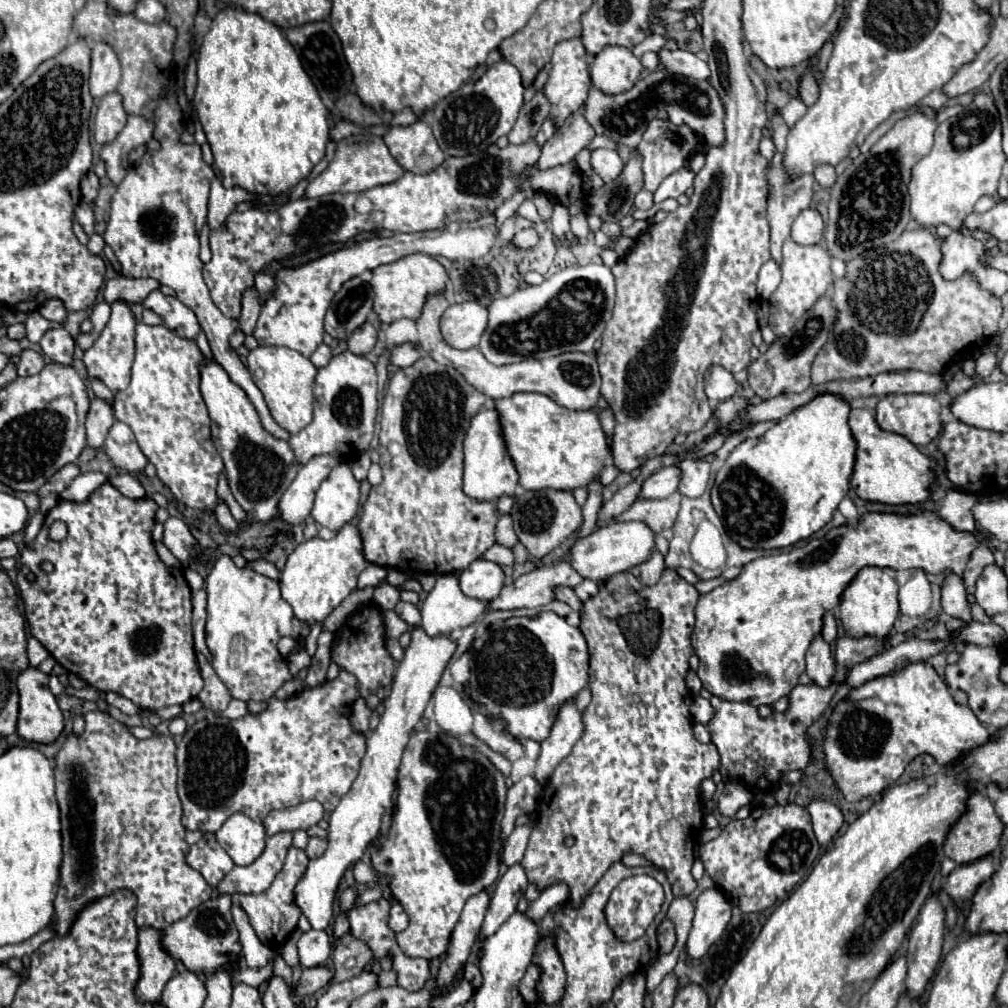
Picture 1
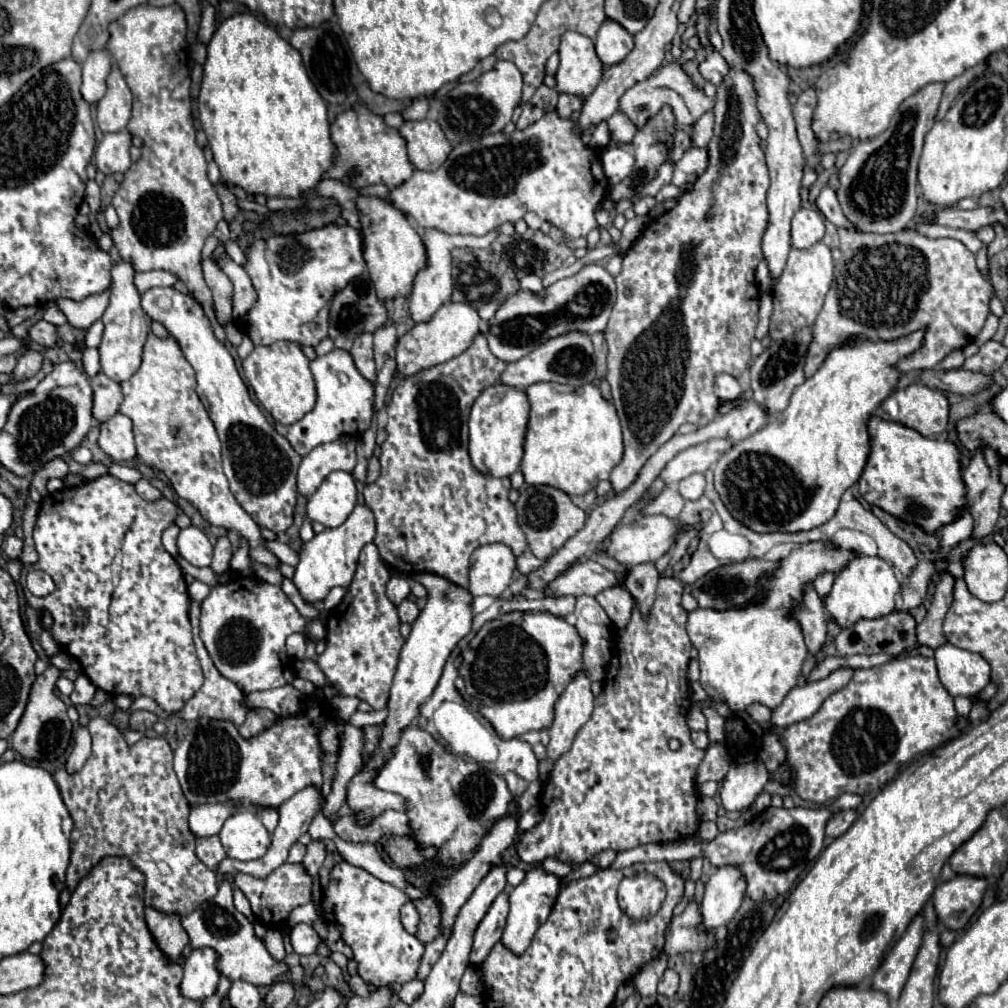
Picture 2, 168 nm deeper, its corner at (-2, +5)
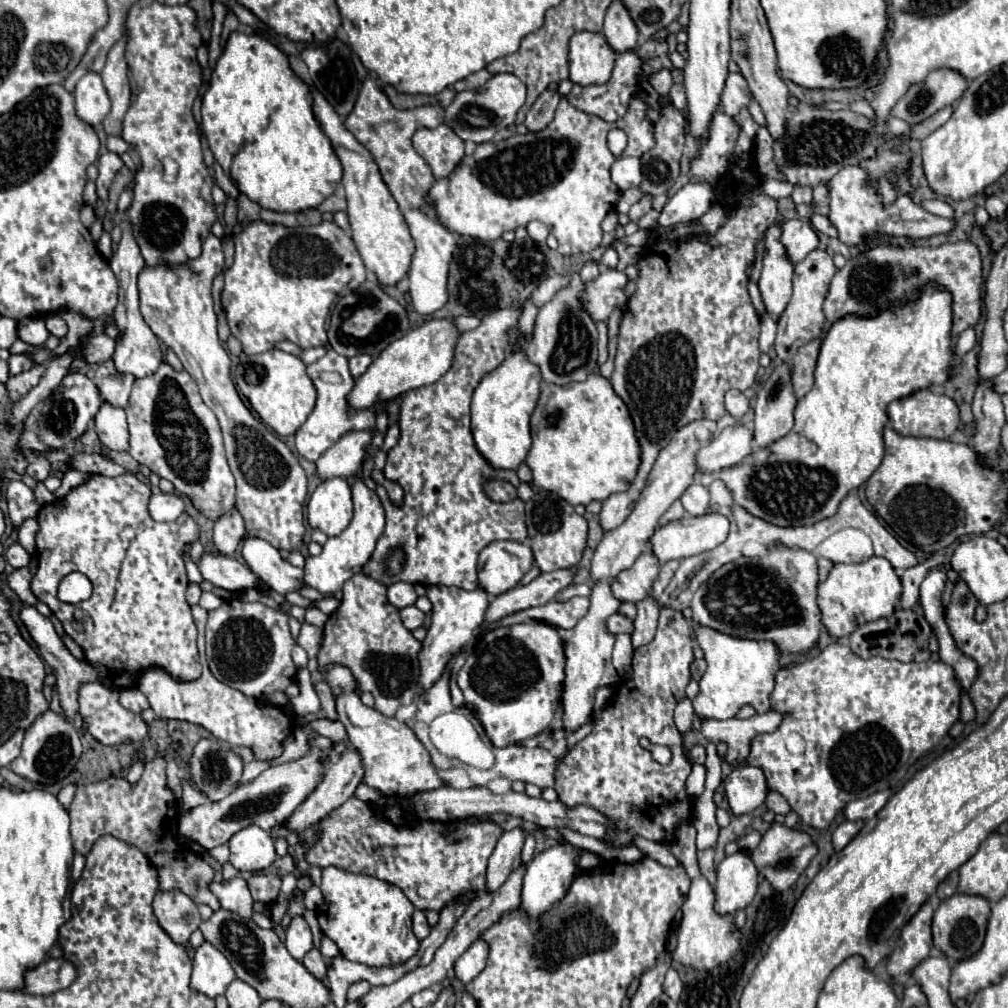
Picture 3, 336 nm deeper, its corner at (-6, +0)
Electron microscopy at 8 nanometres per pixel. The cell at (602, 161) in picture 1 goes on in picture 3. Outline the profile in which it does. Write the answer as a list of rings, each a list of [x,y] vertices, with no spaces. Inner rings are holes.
[[[619,158],[611,166],[611,178],[621,190],[637,188],[641,184],[641,180],[643,180],[639,158]]]

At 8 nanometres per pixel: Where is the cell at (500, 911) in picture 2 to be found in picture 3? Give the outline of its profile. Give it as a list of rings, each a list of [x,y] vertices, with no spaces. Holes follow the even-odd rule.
[[[475,940],[455,962],[453,970],[455,970],[455,978],[461,984],[469,984],[475,976],[479,976],[479,972],[483,970],[487,962],[487,944],[483,940]]]

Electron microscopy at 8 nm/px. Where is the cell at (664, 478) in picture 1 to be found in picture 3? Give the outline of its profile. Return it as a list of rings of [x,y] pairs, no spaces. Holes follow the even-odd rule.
[[[741,424],[721,430],[717,438],[697,454],[697,466],[701,472],[717,474],[727,466],[739,464],[753,452],[753,430]]]

